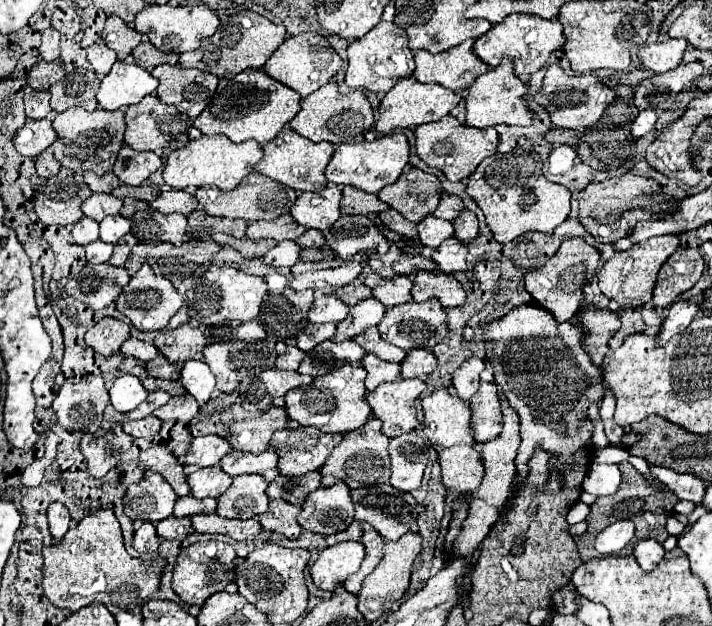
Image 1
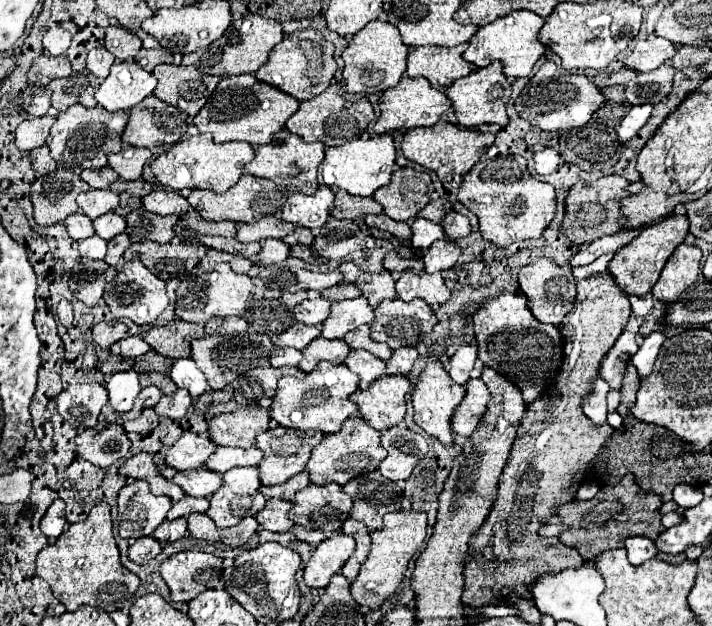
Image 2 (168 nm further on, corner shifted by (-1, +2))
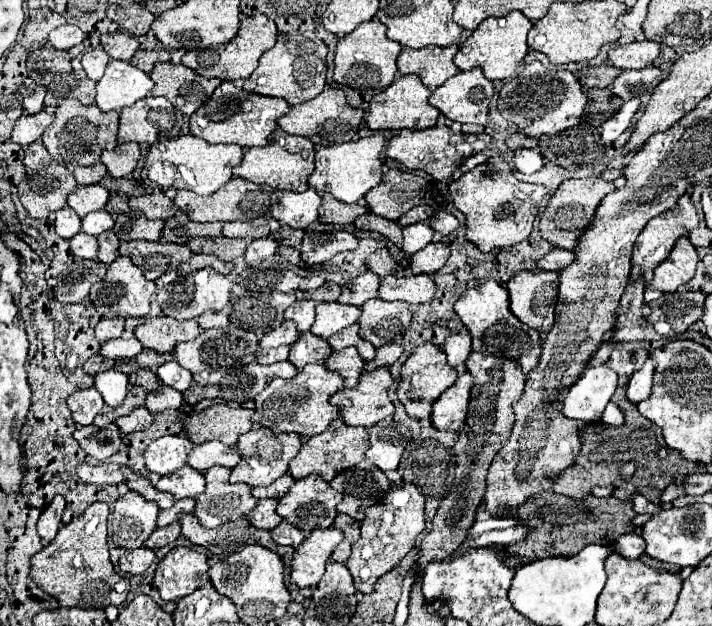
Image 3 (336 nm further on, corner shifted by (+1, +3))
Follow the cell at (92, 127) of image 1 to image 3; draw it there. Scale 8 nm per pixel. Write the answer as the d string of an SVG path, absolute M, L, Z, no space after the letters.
M66 98L54 116L54 126L50 124L46 132L42 134L46 150L52 154L52 158L62 166L92 166L100 162L102 150L114 150L116 144L116 132L118 132L118 112L102 112L96 104L82 106L74 98Z

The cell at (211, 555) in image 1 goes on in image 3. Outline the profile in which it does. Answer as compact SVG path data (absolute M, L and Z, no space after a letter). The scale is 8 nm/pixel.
M172 548L156 568L154 584L164 602L176 602L210 582L206 554L192 548Z

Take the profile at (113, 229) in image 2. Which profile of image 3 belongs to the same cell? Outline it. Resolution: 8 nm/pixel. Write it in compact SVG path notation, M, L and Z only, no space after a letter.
M98 210L98 212L92 212L90 216L82 218L82 230L90 236L100 236L102 232L112 230L112 228L114 228L114 216L106 210Z

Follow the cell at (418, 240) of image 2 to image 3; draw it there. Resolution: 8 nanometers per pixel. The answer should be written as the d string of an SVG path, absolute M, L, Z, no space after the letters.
M416 222L416 224L410 224L410 226L402 228L402 234L404 234L404 240L402 240L400 248L406 254L414 254L414 252L422 250L426 244L432 242L434 230L426 222Z

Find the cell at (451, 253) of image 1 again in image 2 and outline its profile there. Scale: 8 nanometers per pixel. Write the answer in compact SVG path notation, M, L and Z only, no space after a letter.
M438 239L430 245L426 255L422 257L424 261L424 271L426 273L438 273L452 269L456 265L456 259L460 255L460 247L450 241L450 239Z

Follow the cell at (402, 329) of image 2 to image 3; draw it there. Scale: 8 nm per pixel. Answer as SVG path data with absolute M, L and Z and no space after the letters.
M382 298L368 300L358 318L360 336L376 348L386 344L400 344L404 332L412 322L412 310L406 302L386 302Z

